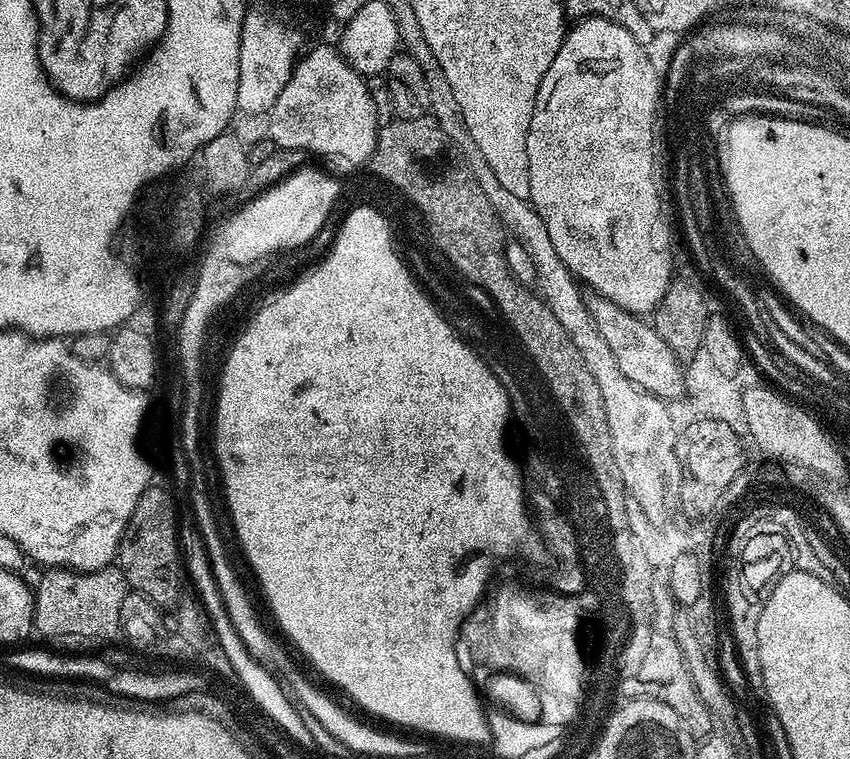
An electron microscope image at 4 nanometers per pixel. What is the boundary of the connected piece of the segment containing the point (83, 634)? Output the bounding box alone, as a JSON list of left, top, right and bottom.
[32,566,130,653]

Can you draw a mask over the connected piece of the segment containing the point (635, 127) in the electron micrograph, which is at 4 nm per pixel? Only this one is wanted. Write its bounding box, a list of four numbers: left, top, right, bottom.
[526,16,668,310]

